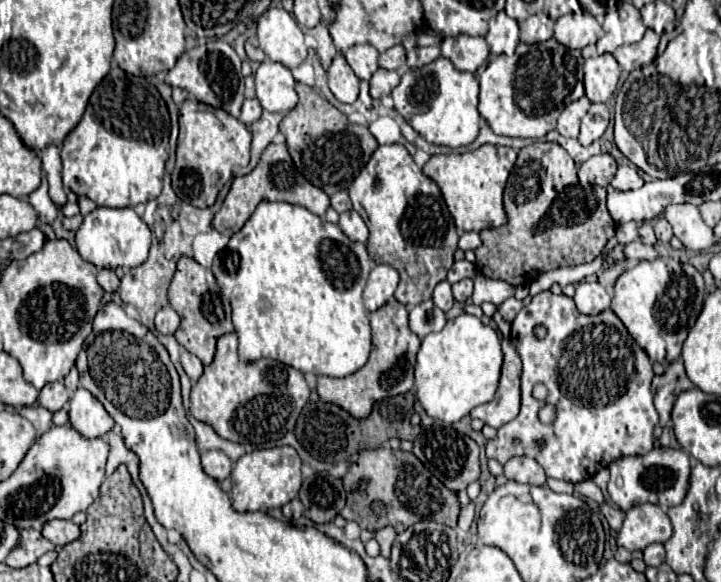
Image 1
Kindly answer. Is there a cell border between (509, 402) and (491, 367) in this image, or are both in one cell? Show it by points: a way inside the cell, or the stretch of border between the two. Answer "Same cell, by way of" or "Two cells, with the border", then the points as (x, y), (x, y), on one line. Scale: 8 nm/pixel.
Two cells, with the border (470, 414), (474, 408), (494, 400), (498, 391), (502, 366), (504, 365), (502, 339)

